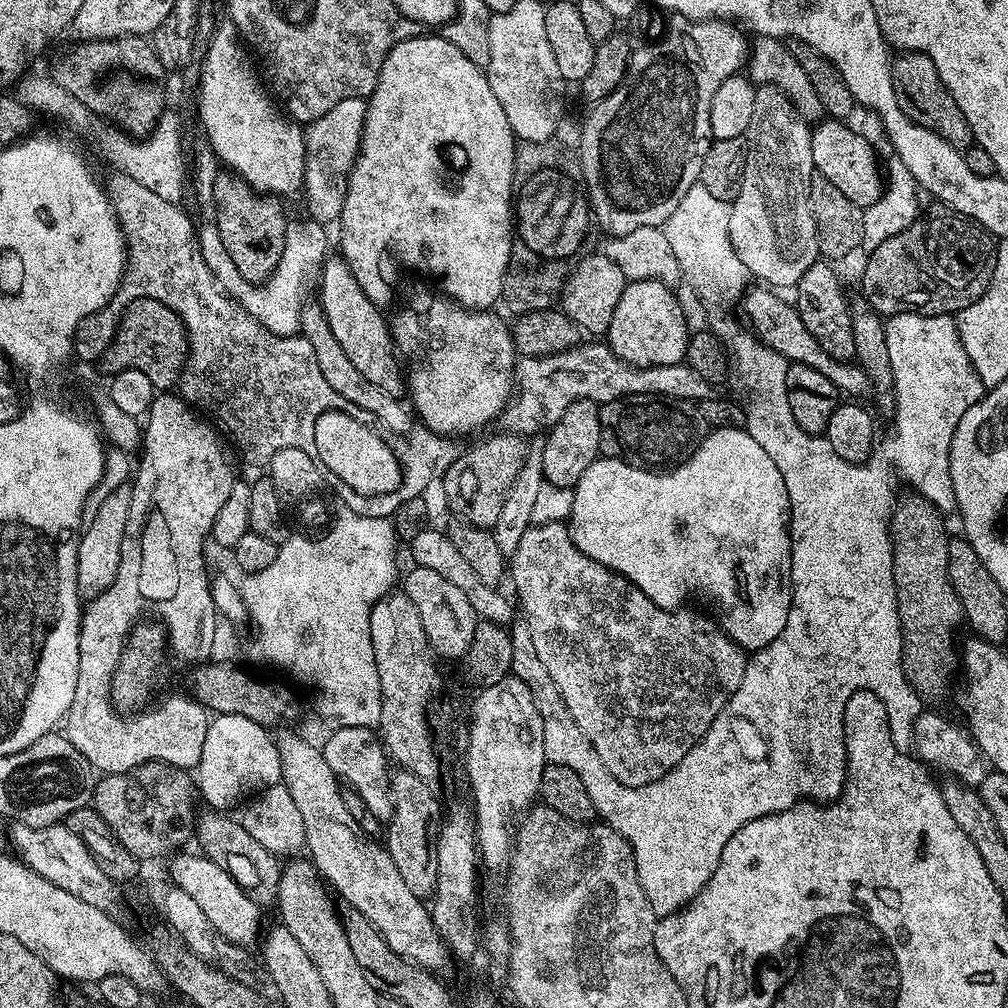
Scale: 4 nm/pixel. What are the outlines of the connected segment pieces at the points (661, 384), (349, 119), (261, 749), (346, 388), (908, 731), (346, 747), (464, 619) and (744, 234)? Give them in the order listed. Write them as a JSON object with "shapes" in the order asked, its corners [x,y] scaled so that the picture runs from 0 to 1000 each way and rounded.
{"shapes":[[[[583,337],[567,344],[564,348],[546,353],[519,353],[513,358],[512,364],[509,365],[509,374],[514,388],[507,392],[500,408],[497,409],[496,420],[498,419],[497,424],[501,428],[517,433],[530,431],[535,425],[540,427],[548,424],[552,421],[554,415],[562,409],[562,404],[575,397],[588,398],[596,402],[615,397],[621,393],[645,392],[693,399],[699,395],[707,394],[708,391],[707,382],[700,379],[681,359],[666,361],[665,363],[629,364],[627,361],[617,359],[608,351],[602,340],[593,337]]],[[[362,96],[343,97],[331,105],[331,109],[323,109],[319,117],[315,117],[311,123],[302,127],[302,144],[304,145],[304,169],[302,170],[302,185],[300,188],[300,199],[306,205],[305,213],[322,224],[332,223],[339,212],[339,204],[343,200],[343,185],[345,184],[345,172],[348,171],[353,155],[357,152],[359,141],[359,129],[363,121],[363,109],[365,100]]],[[[236,708],[215,709],[207,717],[196,763],[196,786],[207,803],[230,804],[226,802],[237,799],[247,788],[279,777],[279,768],[280,756],[271,727],[261,718]]],[[[303,301],[298,316],[298,329],[306,336],[308,343],[312,343],[312,355],[315,355],[315,364],[319,367],[319,375],[323,375],[323,379],[327,379],[327,383],[331,383],[331,387],[337,392],[338,398],[342,402],[350,401],[351,404],[366,409],[379,424],[386,425],[389,429],[398,429],[398,431],[405,429],[407,425],[406,406],[404,404],[401,406],[396,401],[398,398],[394,394],[383,391],[383,387],[373,385],[367,379],[363,379],[363,375],[359,375],[359,371],[355,371],[351,359],[347,359],[347,355],[335,341],[335,335],[331,333],[327,319],[324,318],[324,312],[316,301]]],[[[710,317],[704,321],[704,325],[718,338],[718,344],[722,346],[724,369],[728,377],[730,373],[731,379],[742,388],[740,428],[744,431],[744,435],[748,435],[748,438],[752,438],[752,442],[756,442],[756,446],[760,446],[760,450],[764,450],[768,462],[772,462],[772,470],[776,470],[776,478],[780,478],[786,530],[786,600],[784,609],[780,613],[780,621],[776,621],[776,629],[772,629],[772,633],[768,633],[768,637],[764,637],[760,642],[749,644],[745,648],[740,665],[736,669],[736,677],[732,677],[732,685],[728,685],[728,688],[722,693],[718,703],[710,709],[708,716],[700,724],[700,728],[684,744],[681,752],[677,752],[677,756],[673,756],[673,760],[669,760],[660,770],[641,780],[626,782],[619,778],[615,782],[605,784],[605,782],[599,782],[599,774],[595,774],[595,780],[591,780],[591,794],[587,798],[588,803],[594,798],[599,798],[599,803],[594,806],[594,809],[601,812],[602,816],[619,825],[627,834],[628,848],[633,850],[636,874],[652,910],[664,909],[667,905],[675,904],[683,894],[688,892],[698,882],[700,875],[704,875],[708,863],[712,863],[712,855],[716,851],[716,843],[720,839],[720,835],[724,835],[727,827],[736,819],[740,819],[740,815],[748,815],[757,810],[787,802],[790,798],[795,797],[796,792],[802,796],[824,796],[835,789],[837,773],[841,771],[841,753],[837,735],[837,705],[843,688],[847,688],[851,685],[863,685],[867,688],[871,688],[871,692],[875,692],[883,716],[883,728],[886,732],[904,731],[907,716],[915,705],[915,699],[913,699],[915,691],[906,683],[897,668],[897,626],[893,624],[889,582],[885,568],[885,506],[891,495],[889,483],[899,482],[899,470],[901,470],[895,440],[889,435],[885,440],[883,430],[878,428],[865,445],[865,452],[862,453],[860,459],[844,460],[836,454],[831,454],[817,431],[805,433],[800,427],[796,427],[796,423],[792,423],[792,419],[788,419],[788,411],[784,411],[784,399],[780,387],[780,367],[784,358],[767,345],[760,344],[758,340],[750,336],[745,328],[739,327],[737,324],[734,326],[726,317]]],[[[334,722],[327,728],[327,734],[320,742],[323,760],[331,764],[333,773],[344,781],[357,786],[368,808],[383,815],[389,810],[389,787],[385,785],[387,773],[387,751],[381,739],[367,722]]],[[[410,563],[408,566],[402,575],[400,572],[399,586],[407,593],[407,597],[411,597],[415,613],[419,613],[425,642],[434,652],[441,651],[444,655],[455,656],[466,643],[466,633],[470,633],[474,618],[470,601],[466,601],[466,593],[462,593],[462,589],[454,585],[454,581],[442,577],[442,573],[438,573],[438,569],[434,569],[431,565]]],[[[755,83],[750,88],[750,96],[748,97],[748,117],[744,117],[744,125],[740,132],[740,150],[738,153],[738,172],[736,173],[736,181],[734,188],[730,193],[730,197],[724,202],[724,240],[728,244],[728,252],[732,252],[732,256],[736,256],[736,264],[740,264],[743,275],[752,277],[759,283],[765,284],[770,288],[789,287],[790,282],[796,276],[796,272],[800,272],[800,268],[804,268],[804,264],[808,264],[812,260],[813,254],[813,245],[812,244],[812,236],[810,235],[810,221],[808,220],[808,212],[802,203],[804,196],[804,177],[808,173],[806,165],[806,154],[804,153],[804,141],[806,140],[806,130],[803,120],[795,117],[790,111],[786,99],[775,89],[769,87],[766,83]]]]}

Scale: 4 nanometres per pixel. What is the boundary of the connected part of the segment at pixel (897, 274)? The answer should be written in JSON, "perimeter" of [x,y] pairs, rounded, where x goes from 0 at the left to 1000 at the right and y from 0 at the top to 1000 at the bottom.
{"perimeter":[[[929,204],[926,210],[910,213],[899,228],[879,236],[870,246],[860,252],[857,271],[853,274],[853,282],[857,285],[856,293],[865,309],[880,315],[896,310],[918,310],[920,313],[938,313],[950,312],[958,304],[962,304],[980,287],[988,263],[990,242],[983,230],[979,230],[973,222],[960,214],[950,212],[945,206]]]}

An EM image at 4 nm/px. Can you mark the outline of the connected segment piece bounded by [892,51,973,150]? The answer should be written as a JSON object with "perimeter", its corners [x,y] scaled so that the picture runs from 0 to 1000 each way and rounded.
{"perimeter":[[[918,52],[892,53],[893,57],[885,60],[885,80],[891,97],[891,105],[911,125],[919,125],[919,129],[927,129],[931,137],[938,137],[942,145],[956,149],[965,142],[962,121],[958,121],[958,113],[950,109],[950,101],[946,101],[946,93],[938,89],[938,81],[931,73],[931,65]]]}

